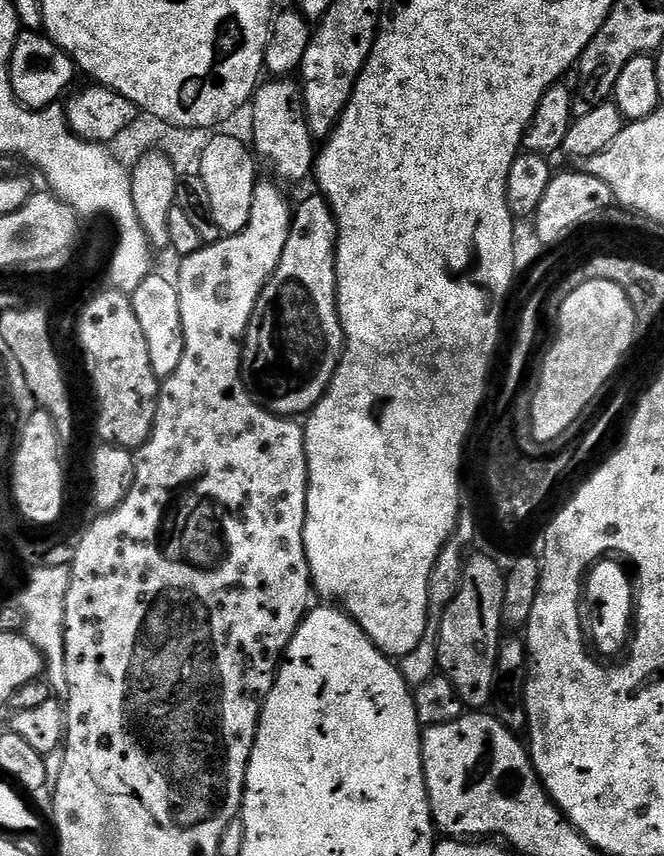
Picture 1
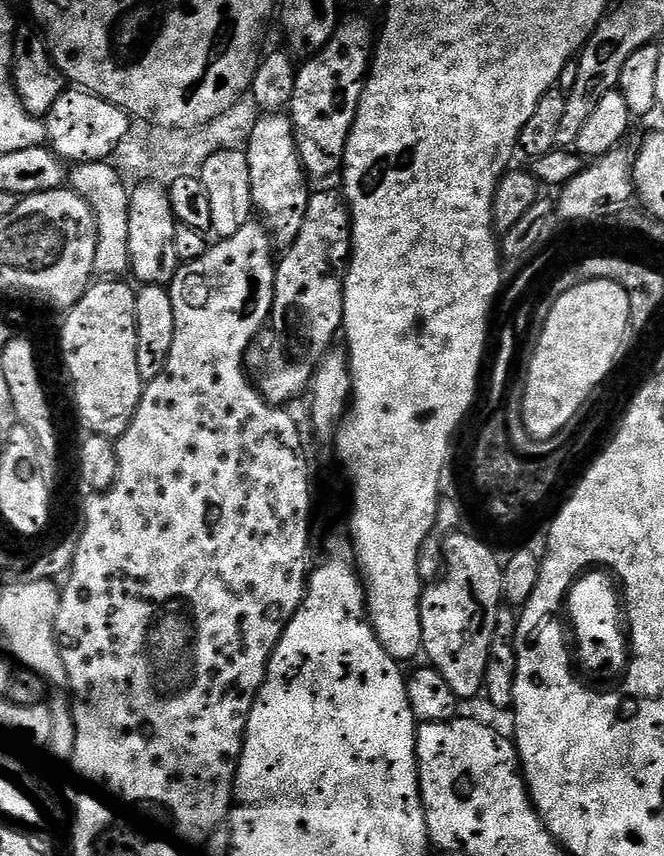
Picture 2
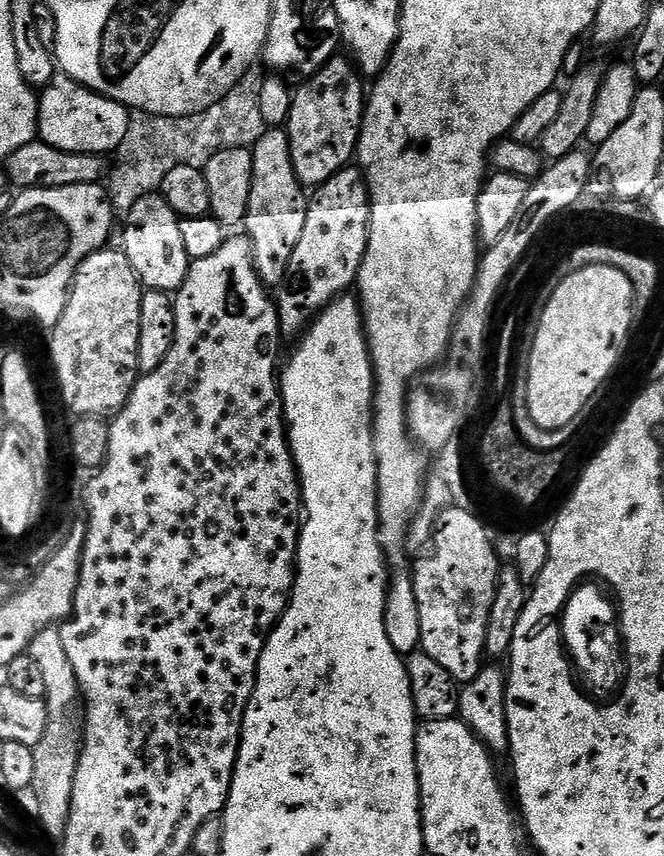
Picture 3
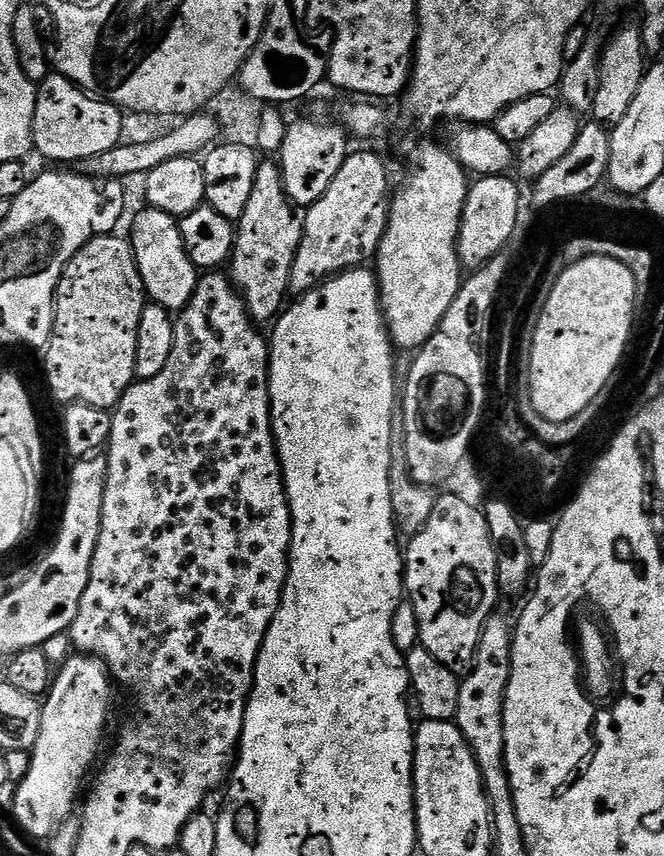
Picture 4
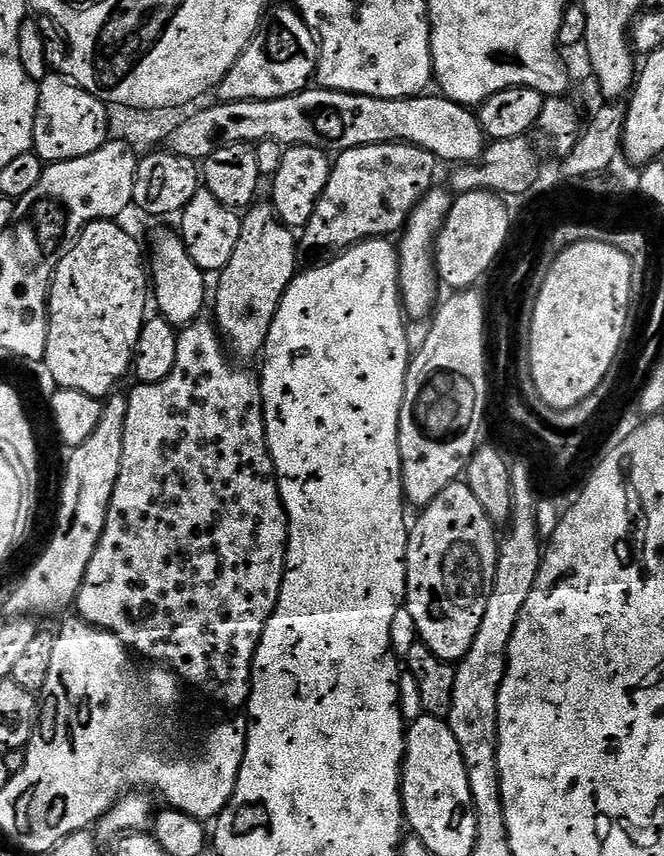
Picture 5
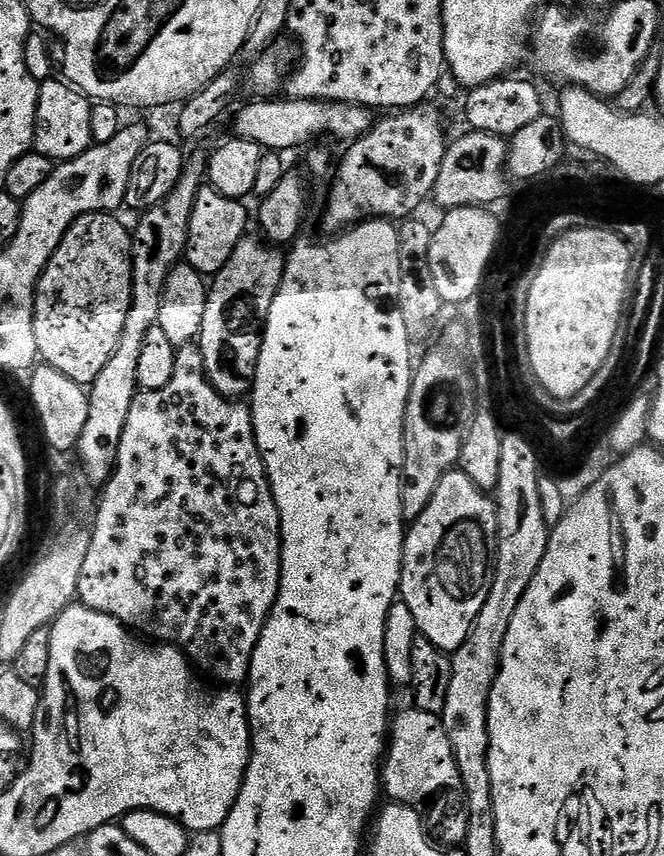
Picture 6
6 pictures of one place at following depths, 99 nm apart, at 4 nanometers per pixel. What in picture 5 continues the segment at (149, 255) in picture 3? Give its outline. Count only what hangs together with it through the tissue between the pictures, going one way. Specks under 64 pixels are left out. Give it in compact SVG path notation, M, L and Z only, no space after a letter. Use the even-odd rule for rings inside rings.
M164 228L152 240L150 252L150 292L154 297L154 308L174 326L187 326L201 319L204 308L204 280L206 273L190 258L183 240L175 231Z

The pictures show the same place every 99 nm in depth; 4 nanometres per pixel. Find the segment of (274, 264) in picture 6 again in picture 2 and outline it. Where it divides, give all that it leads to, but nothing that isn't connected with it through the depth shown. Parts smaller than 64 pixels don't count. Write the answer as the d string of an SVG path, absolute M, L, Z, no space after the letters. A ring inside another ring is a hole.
M280 110L261 115L246 143L246 151L250 162L250 186L255 211L264 215L262 223L268 229L275 247L287 250L294 238L298 238L298 230L302 230L310 195L304 164L296 148L296 128L291 115Z

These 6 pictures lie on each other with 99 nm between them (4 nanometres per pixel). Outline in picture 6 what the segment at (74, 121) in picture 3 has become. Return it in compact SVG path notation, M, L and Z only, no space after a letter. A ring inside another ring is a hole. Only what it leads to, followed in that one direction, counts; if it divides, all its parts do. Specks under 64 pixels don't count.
M49 78L40 84L34 151L50 158L53 162L63 162L78 158L93 147L91 116L94 104L79 88L63 79L60 79L61 81L56 79Z

